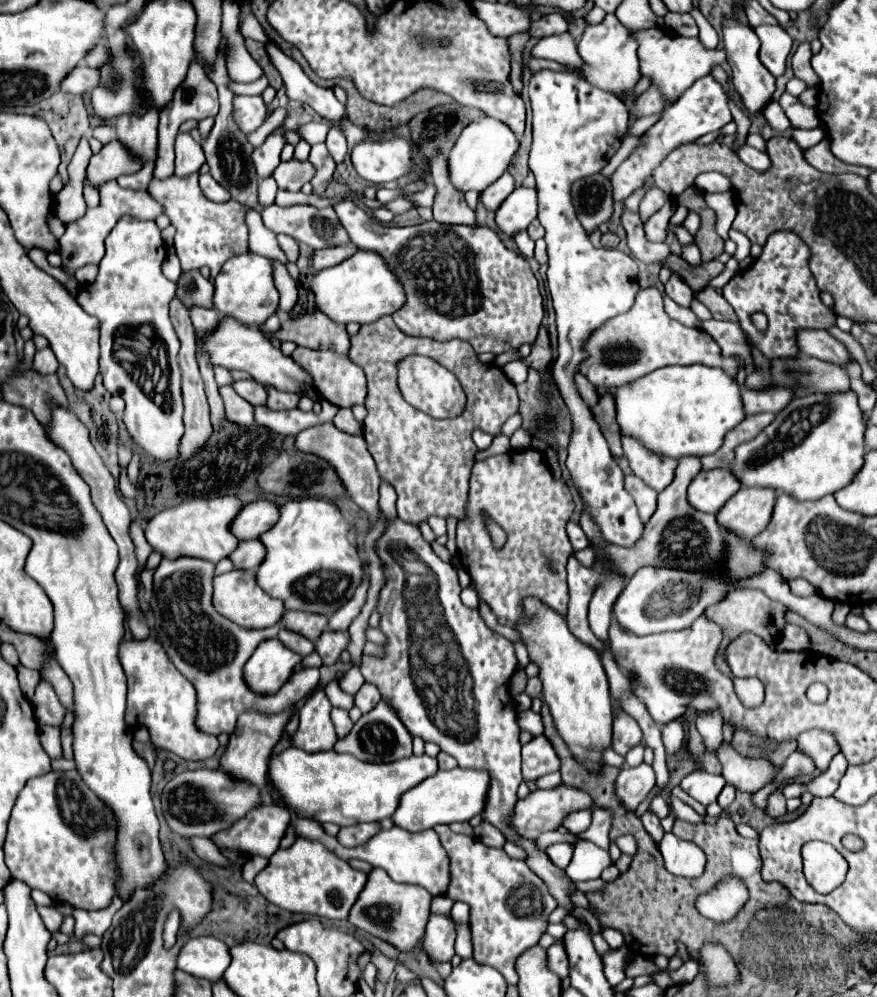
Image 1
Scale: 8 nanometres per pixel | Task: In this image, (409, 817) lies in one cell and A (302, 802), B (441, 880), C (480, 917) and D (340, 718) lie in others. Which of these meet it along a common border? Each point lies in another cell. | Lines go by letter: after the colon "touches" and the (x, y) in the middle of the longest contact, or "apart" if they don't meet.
A: touches (412, 788)
B: touches (413, 831)
C: touches (441, 823)
D: apart

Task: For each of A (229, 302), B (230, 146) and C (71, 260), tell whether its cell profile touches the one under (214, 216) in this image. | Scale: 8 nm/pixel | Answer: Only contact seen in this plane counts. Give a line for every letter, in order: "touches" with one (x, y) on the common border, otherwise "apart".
A: touches (227, 260)
B: touches (240, 202)
C: touches (156, 200)

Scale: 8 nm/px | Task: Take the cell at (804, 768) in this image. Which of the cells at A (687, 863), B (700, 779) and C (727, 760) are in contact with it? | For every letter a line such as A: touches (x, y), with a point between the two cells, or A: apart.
A: apart
B: apart
C: touches (778, 774)

